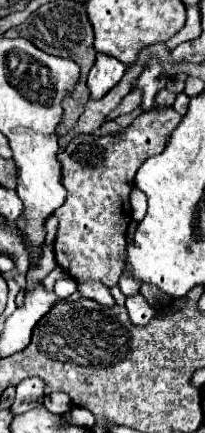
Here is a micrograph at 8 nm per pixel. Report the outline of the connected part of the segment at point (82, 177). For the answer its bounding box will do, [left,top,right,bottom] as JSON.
[54,106,180,288]

